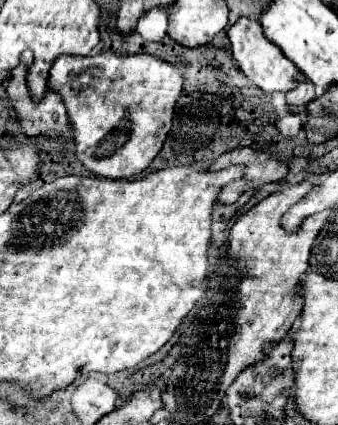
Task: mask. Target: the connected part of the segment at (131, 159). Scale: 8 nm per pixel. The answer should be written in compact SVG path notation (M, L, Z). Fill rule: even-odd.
M113 50L95 56L57 56L49 72L49 88L61 94L73 124L75 154L81 164L103 178L131 178L143 172L159 154L171 130L173 108L181 96L183 74L173 62L151 54L115 54Z

